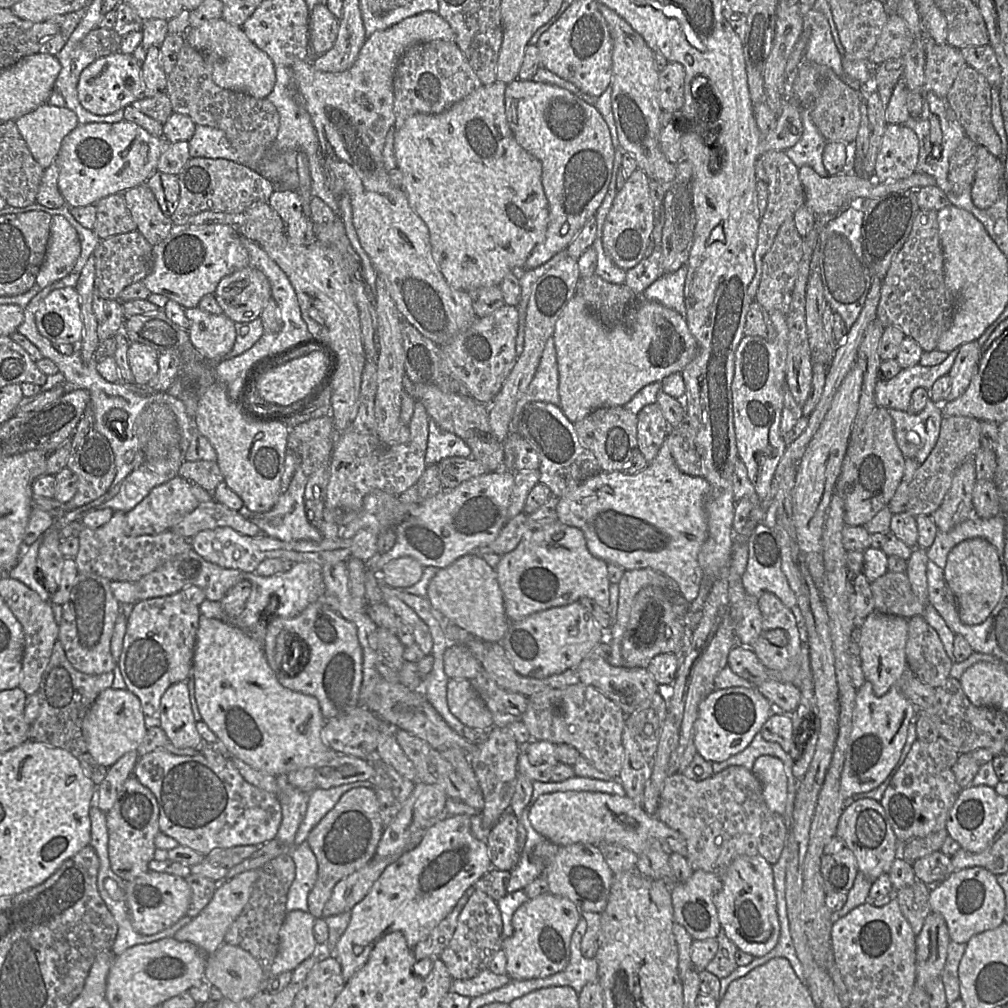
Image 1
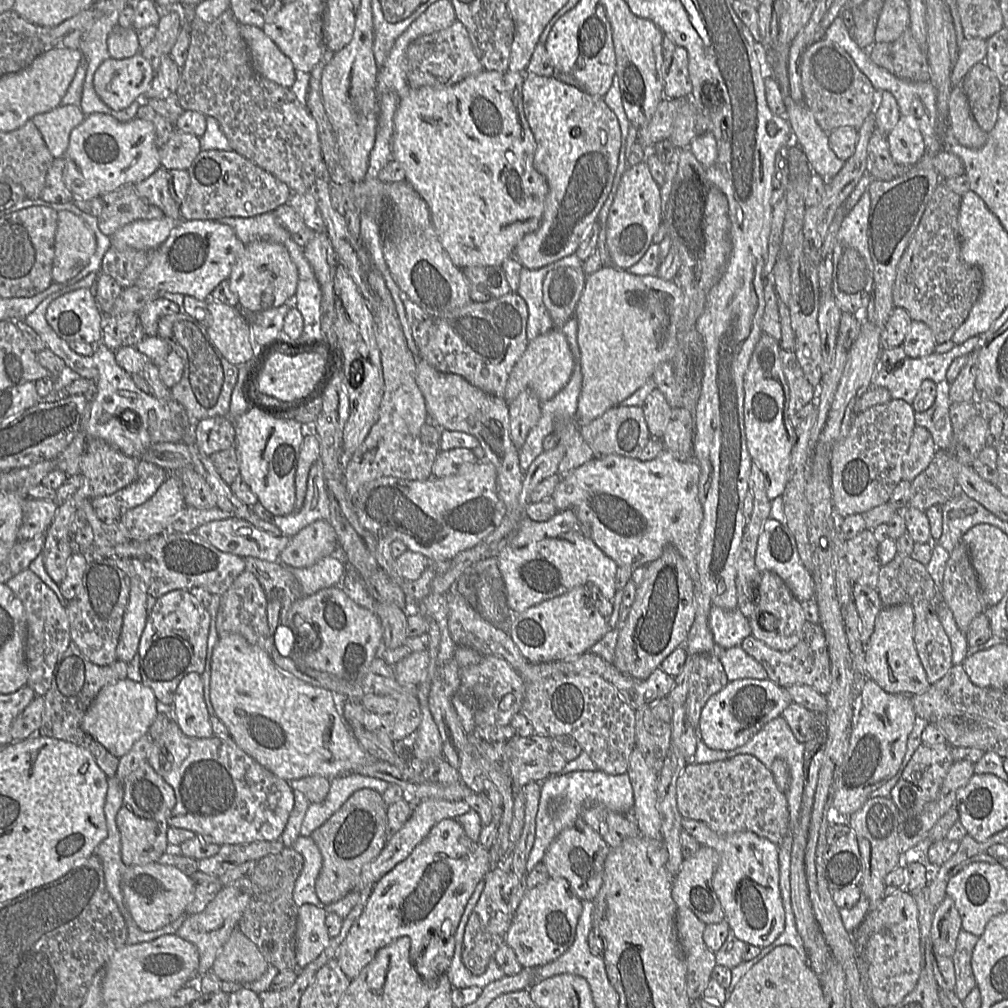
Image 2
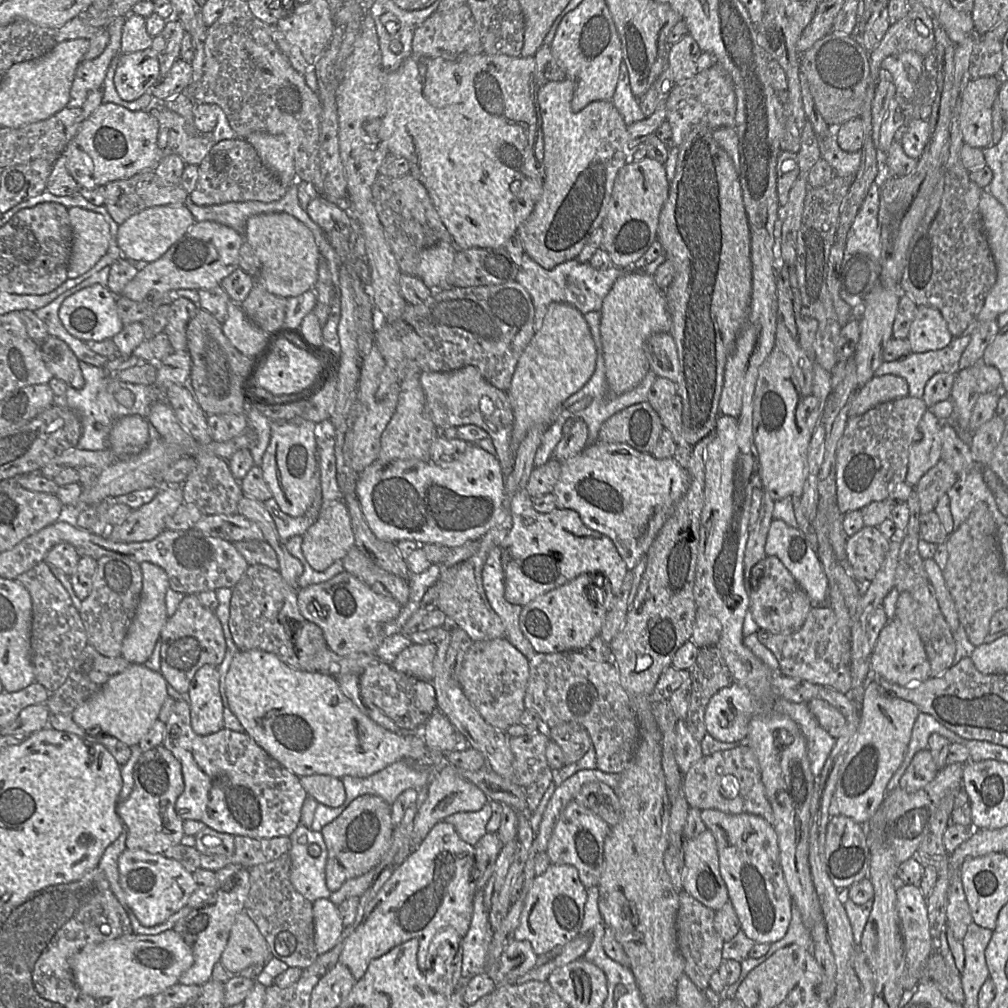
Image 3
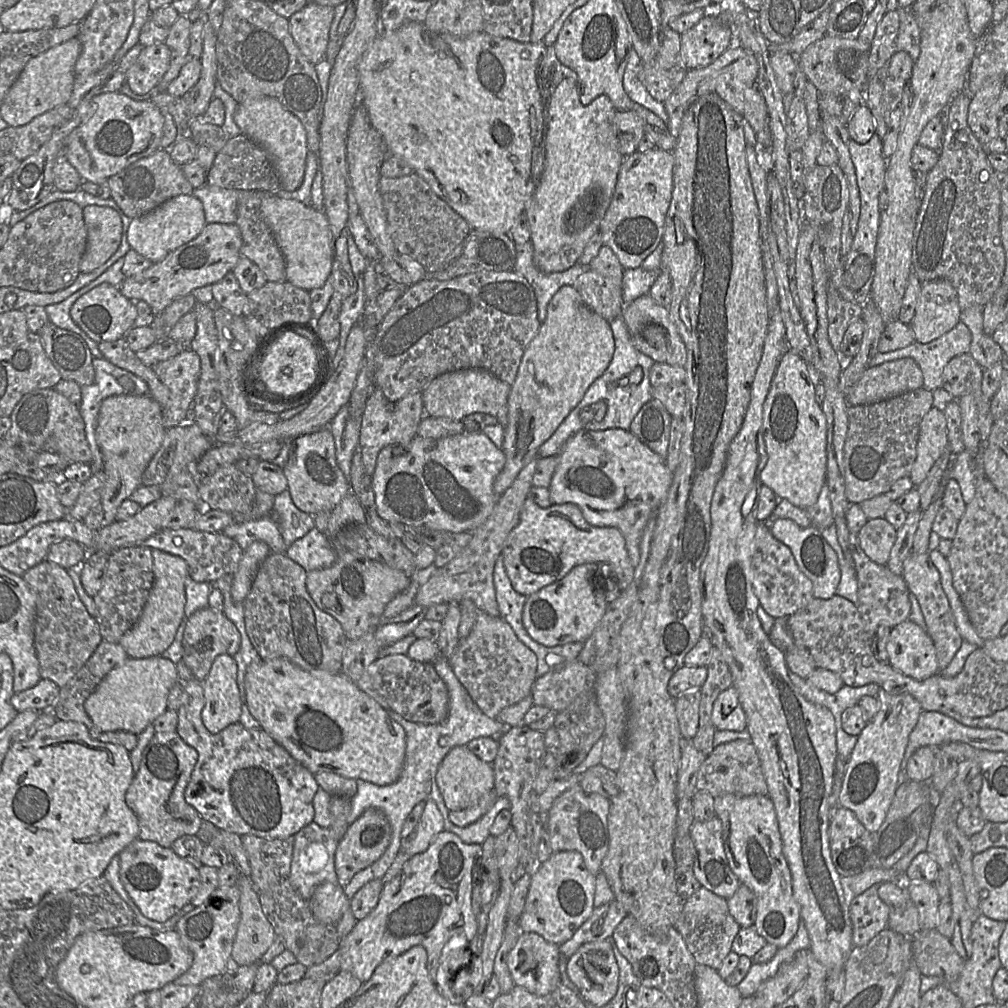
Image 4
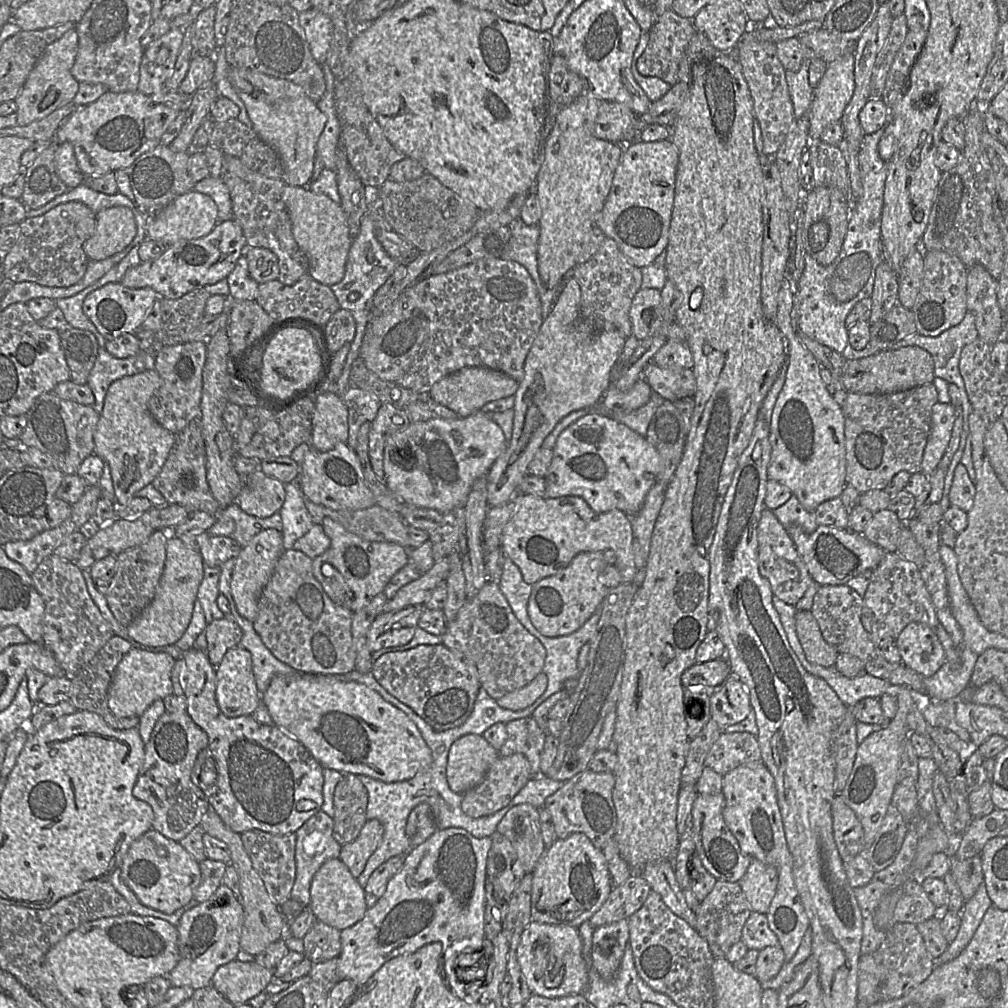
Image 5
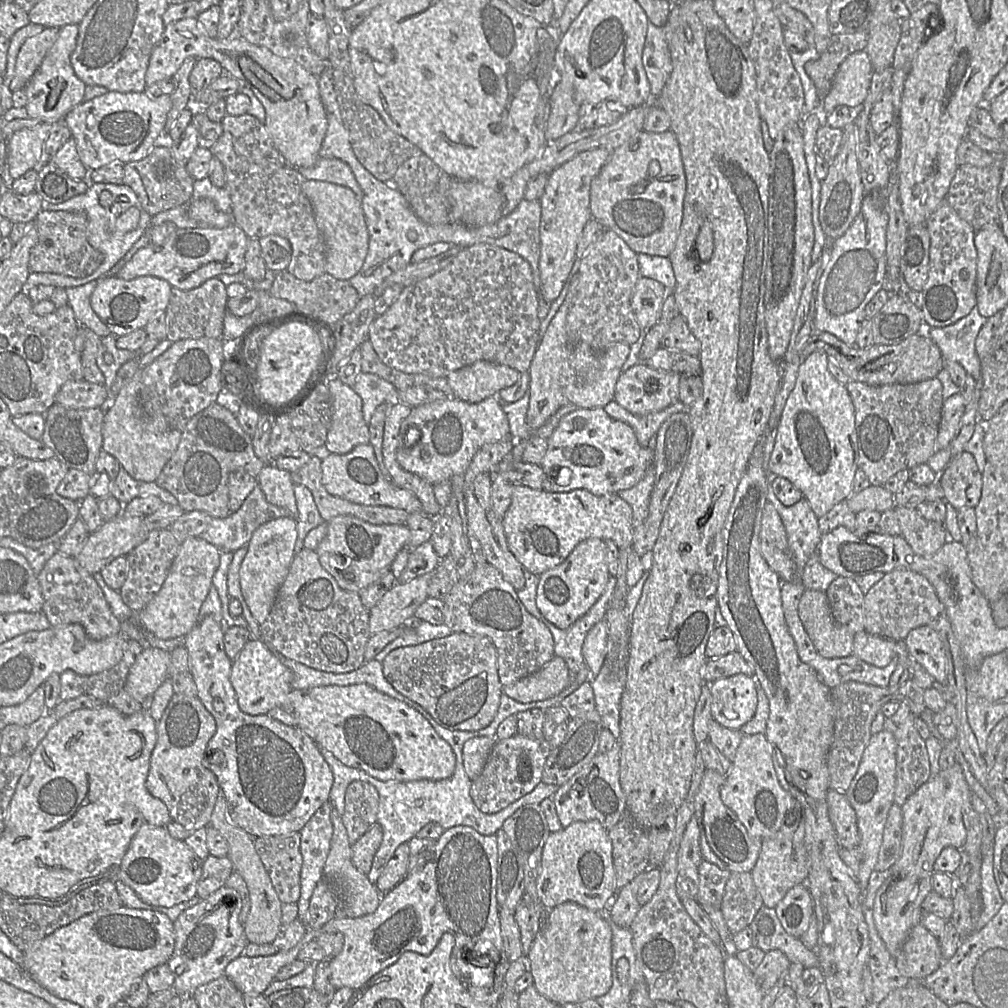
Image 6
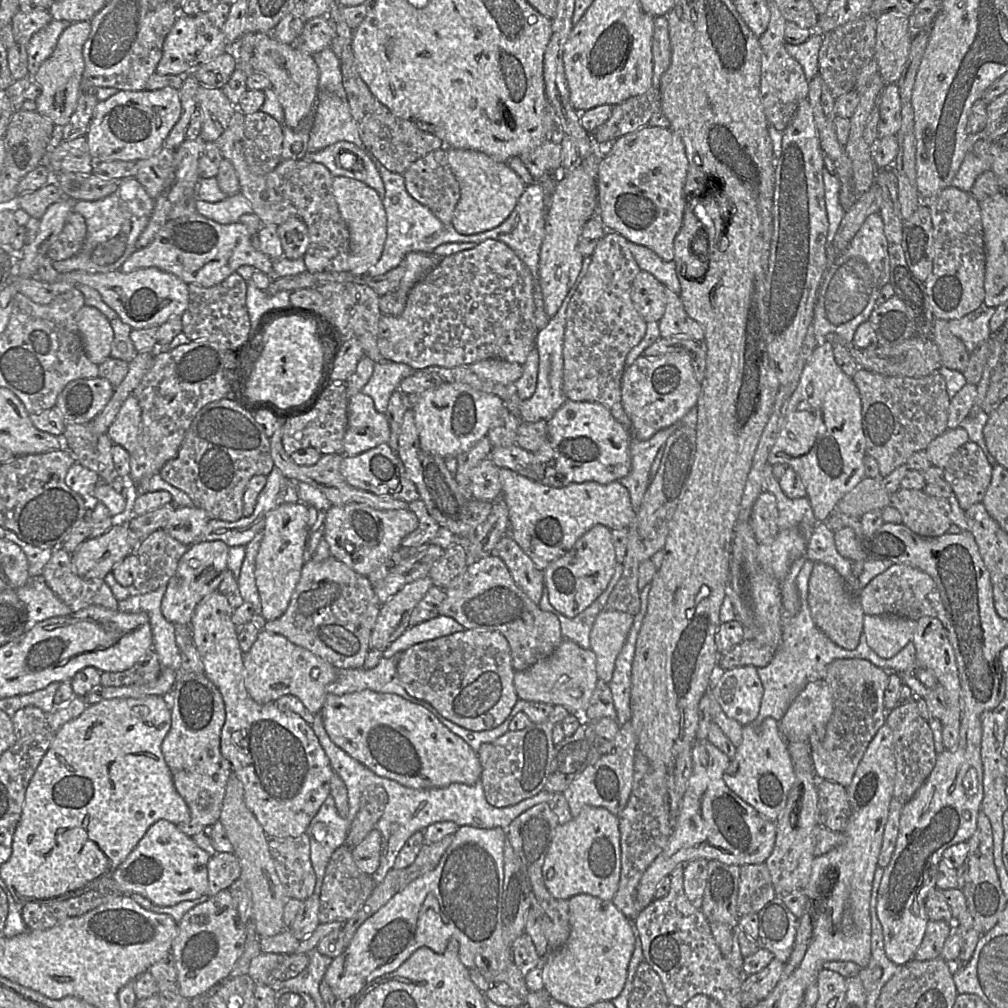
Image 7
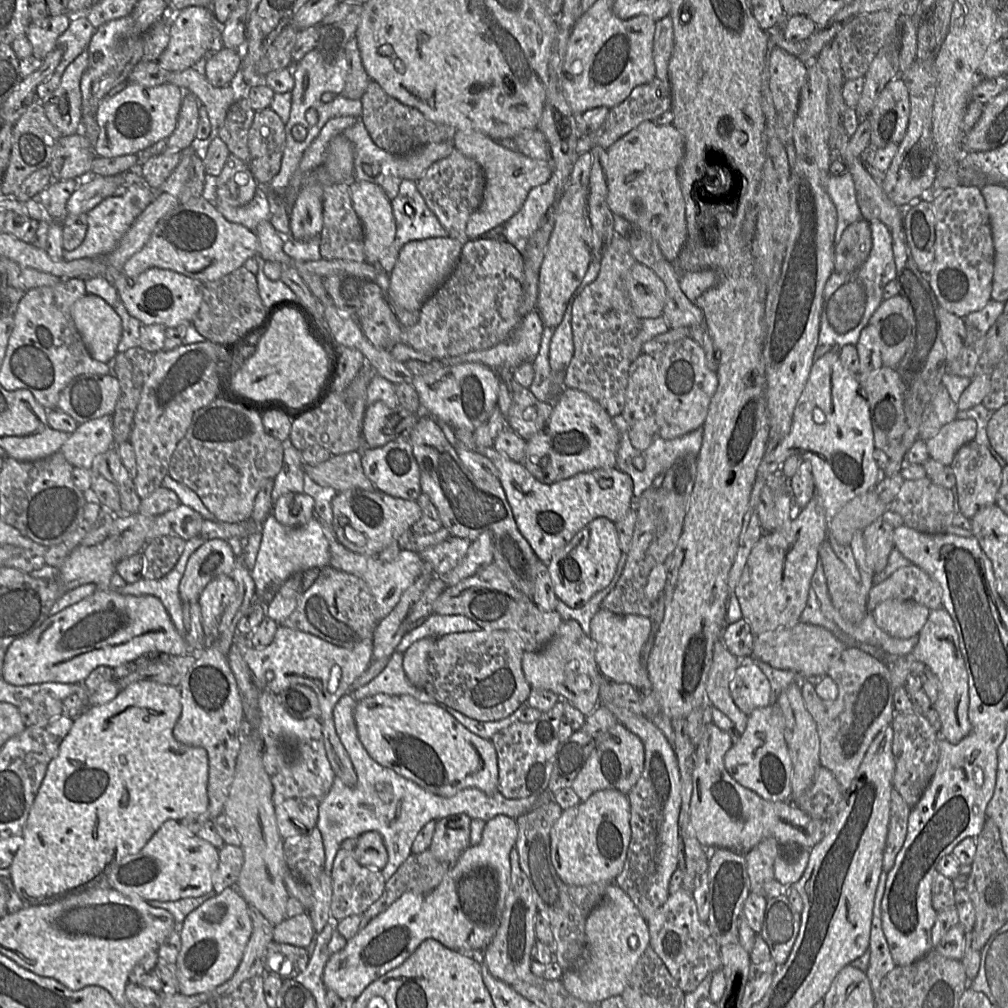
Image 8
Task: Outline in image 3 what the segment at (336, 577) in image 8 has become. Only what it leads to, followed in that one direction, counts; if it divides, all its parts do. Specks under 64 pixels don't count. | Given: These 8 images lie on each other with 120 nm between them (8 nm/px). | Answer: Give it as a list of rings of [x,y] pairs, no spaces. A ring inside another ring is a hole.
[[[263,564],[250,565],[232,588],[228,625],[237,647],[242,651],[270,652],[295,669],[320,672],[335,678],[350,673],[361,675],[368,666],[380,661],[374,654],[354,653],[339,657],[332,652],[321,627],[301,614],[298,589],[290,586],[278,570]]]

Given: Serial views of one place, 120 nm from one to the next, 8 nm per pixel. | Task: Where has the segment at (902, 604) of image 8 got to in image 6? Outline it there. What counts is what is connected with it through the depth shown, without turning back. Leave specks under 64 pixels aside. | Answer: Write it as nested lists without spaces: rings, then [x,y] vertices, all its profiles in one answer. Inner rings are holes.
[[[863,630],[854,636],[852,655],[868,664],[885,667],[896,654],[896,645],[897,641]]]

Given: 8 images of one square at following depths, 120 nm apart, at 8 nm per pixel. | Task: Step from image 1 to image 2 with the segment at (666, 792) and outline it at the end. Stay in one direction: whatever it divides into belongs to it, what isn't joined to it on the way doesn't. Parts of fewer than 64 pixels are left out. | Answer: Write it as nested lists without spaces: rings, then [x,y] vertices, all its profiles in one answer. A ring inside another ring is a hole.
[[[750,754],[711,763],[688,763],[677,780],[676,797],[683,819],[704,822],[721,836],[750,831],[779,845],[788,833],[786,796],[777,788],[770,770]]]

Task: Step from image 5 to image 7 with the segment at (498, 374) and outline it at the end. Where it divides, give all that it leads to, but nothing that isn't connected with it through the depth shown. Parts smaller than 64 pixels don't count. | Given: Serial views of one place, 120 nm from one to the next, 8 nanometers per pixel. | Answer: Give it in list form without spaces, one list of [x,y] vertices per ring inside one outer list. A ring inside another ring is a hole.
[[[488,358],[468,365],[479,378],[502,384],[514,384],[523,374],[523,365],[498,358]]]

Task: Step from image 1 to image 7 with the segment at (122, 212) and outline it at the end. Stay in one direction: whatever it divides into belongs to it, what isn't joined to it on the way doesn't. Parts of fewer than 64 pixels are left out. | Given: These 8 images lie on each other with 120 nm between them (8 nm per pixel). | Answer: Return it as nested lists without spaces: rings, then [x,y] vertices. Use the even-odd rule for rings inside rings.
[[[163,146],[151,157],[135,162],[136,175],[134,178],[154,200],[172,180],[175,154],[176,149]]]

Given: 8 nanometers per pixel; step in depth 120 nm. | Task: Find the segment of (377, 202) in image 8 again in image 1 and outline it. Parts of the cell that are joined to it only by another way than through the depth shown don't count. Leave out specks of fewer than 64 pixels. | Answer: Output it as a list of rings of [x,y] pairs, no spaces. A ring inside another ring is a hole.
[[[250,265],[224,277],[214,295],[222,313],[236,324],[260,318],[272,299],[269,280]]]

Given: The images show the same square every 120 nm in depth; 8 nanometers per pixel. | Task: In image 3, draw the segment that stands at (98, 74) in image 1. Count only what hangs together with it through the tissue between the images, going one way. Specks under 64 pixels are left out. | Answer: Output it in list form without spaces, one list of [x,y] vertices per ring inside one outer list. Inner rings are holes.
[[[147,48],[119,54],[114,74],[114,86],[119,97],[131,102],[141,97],[159,82],[160,65],[156,52]]]

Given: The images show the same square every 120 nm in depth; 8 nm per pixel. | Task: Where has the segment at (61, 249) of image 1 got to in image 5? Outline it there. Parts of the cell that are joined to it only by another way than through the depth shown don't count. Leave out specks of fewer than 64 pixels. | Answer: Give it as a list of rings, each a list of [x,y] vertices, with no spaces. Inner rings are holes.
[[[130,208],[103,209],[96,214],[95,230],[84,244],[84,251],[89,261],[104,260],[127,247],[136,232],[135,215]]]

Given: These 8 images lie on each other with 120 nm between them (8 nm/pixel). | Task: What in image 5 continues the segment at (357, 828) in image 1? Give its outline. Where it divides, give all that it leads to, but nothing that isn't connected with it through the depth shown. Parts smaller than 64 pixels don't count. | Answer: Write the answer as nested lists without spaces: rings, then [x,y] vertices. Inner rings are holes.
[[[368,819],[359,835],[340,848],[339,859],[348,867],[352,876],[357,878],[364,870],[370,856],[381,843],[384,833],[382,823]]]

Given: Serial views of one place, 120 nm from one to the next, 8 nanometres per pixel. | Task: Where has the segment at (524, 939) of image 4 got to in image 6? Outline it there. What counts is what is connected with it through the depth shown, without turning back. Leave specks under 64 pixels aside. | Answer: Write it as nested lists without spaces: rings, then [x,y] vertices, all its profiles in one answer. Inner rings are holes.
[[[571,901],[549,910],[526,955],[534,987],[547,999],[559,1004],[605,995],[613,984],[612,937],[611,922],[596,911]]]

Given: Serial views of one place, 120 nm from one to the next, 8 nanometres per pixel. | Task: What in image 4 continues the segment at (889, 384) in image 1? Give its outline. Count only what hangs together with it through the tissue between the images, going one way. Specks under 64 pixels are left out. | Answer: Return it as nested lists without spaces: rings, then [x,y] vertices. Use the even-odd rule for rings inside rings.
[[[960,321],[949,332],[929,343],[914,341],[909,346],[901,349],[876,353],[869,360],[868,368],[901,358],[912,358],[922,370],[922,388],[933,392],[933,390],[942,387],[945,366],[954,357],[970,351],[971,340],[971,331]]]

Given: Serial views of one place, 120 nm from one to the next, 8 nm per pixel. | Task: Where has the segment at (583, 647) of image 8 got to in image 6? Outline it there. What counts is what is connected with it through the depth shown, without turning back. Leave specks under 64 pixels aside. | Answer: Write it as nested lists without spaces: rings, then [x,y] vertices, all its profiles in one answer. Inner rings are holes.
[[[554,656],[540,670],[504,686],[502,693],[515,701],[530,703],[554,697],[570,685],[580,686],[586,681],[591,681],[591,673],[586,665],[577,674],[572,674],[565,660]]]

